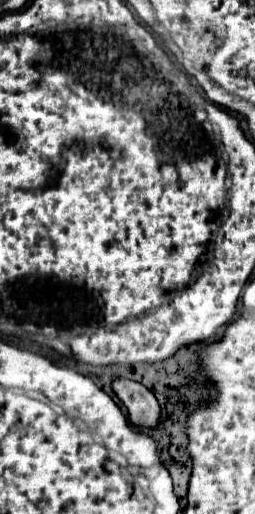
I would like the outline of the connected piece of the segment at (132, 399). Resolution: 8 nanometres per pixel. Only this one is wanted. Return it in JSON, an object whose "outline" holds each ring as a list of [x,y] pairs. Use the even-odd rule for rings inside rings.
{"outline":[[[115,379],[113,391],[129,409],[129,417],[137,427],[155,427],[159,419],[159,403],[153,393],[137,381]]]}

